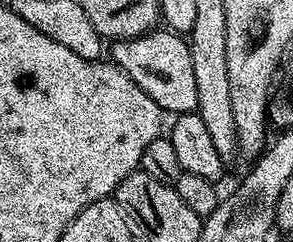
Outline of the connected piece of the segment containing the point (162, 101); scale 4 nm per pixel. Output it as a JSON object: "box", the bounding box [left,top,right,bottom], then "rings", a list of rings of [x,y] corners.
{"box":[111,27,196,115],"rings":[[[157,27],[141,37],[112,42],[111,48],[113,64],[119,66],[166,114],[180,115],[196,110],[195,71],[191,67],[189,42],[184,36]]]}

